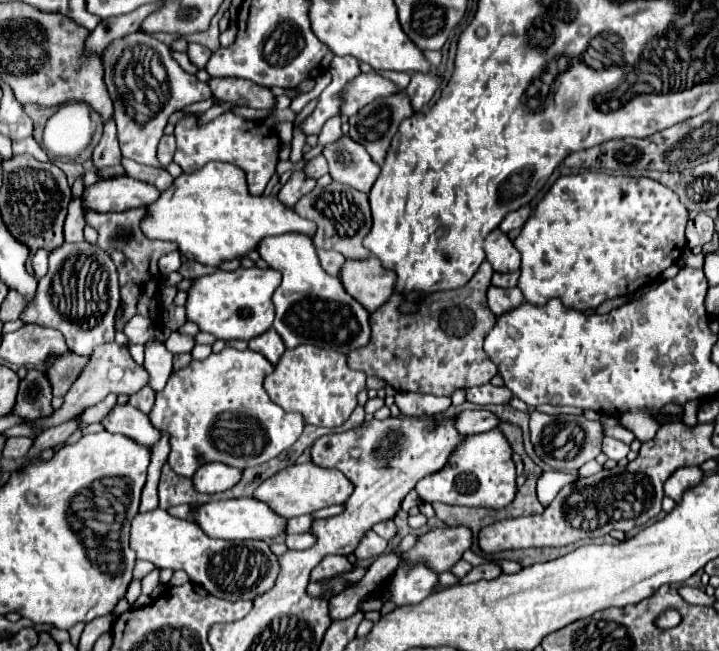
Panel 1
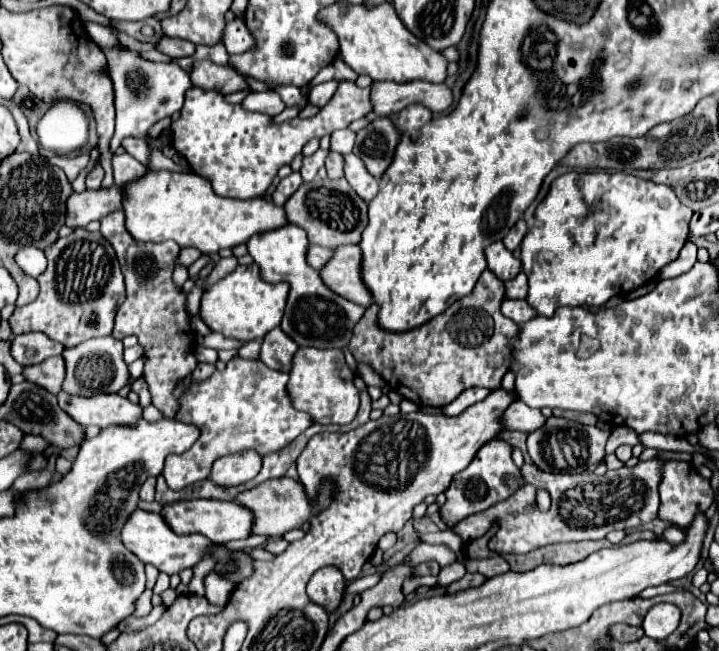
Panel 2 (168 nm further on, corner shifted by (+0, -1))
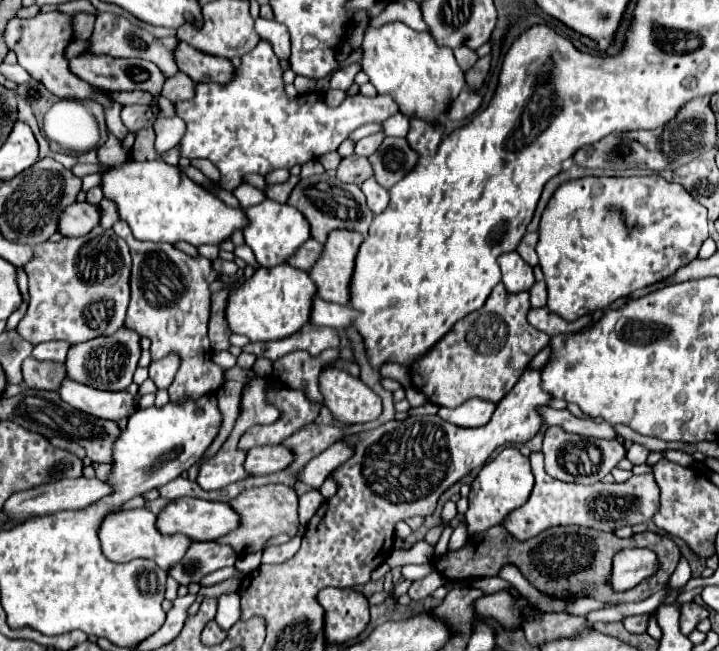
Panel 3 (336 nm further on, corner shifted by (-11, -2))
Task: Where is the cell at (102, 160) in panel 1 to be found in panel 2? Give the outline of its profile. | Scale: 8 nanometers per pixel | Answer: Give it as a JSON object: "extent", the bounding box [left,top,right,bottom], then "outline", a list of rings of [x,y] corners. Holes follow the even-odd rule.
{"extent":[86,164,104,190],"outline":[[[96,164],[96,166],[88,172],[88,178],[86,178],[86,188],[88,188],[88,190],[96,190],[96,188],[100,188],[102,180],[104,180],[104,168],[102,168],[100,164]]]}

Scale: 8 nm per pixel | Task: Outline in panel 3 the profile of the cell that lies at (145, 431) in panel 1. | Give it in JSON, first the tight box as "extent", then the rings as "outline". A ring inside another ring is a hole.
{"extent":[57,379,135,421],"outline":[[[63,379],[57,393],[73,409],[91,413],[101,419],[119,421],[135,413],[133,395],[129,395],[127,391],[99,391],[99,389],[81,385],[73,379]]]}

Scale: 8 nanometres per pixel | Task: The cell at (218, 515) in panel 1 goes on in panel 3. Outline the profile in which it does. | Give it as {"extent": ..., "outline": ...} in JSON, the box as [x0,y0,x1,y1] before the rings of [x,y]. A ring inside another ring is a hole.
{"extent":[157,497,239,541],"outline":[[[181,497],[175,501],[169,501],[161,513],[157,515],[157,531],[165,535],[187,535],[193,541],[215,541],[223,537],[225,533],[237,529],[239,525],[239,515],[227,505],[227,503],[213,503],[205,499],[191,499],[191,497]]]}

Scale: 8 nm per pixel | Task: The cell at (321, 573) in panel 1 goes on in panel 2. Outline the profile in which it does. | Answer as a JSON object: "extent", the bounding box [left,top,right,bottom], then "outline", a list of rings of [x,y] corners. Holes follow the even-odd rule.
{"extent":[308,566,346,612],"outline":[[[326,566],[320,568],[308,582],[308,596],[312,602],[328,608],[328,612],[334,612],[336,606],[342,600],[346,588],[346,578],[342,576],[338,566]]]}

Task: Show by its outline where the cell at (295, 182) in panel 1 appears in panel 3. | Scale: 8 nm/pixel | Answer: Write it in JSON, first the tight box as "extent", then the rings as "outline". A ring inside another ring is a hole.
{"extent":[265,175,299,203],"outline":[[[291,175],[285,183],[277,183],[277,185],[267,185],[265,187],[265,195],[273,201],[279,201],[279,203],[287,203],[287,197],[291,195],[291,189],[297,185],[299,177]]]}

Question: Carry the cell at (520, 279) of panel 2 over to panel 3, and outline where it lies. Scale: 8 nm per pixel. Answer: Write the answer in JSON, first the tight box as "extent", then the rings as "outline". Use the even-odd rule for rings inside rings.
{"extent":[529,281,547,309],"outline":[[[541,281],[541,283],[535,283],[529,293],[531,293],[531,305],[533,305],[535,309],[547,305],[547,287],[545,287],[543,281]]]}

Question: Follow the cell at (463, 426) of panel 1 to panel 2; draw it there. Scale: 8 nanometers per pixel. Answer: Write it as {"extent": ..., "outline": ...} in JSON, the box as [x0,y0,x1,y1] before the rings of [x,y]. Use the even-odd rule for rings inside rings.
{"extent":[500,400,544,432],"outline":[[[522,400],[512,402],[506,412],[502,414],[500,422],[504,424],[506,430],[520,430],[520,432],[532,432],[536,428],[540,428],[540,424],[544,424],[544,416],[540,410],[528,408]]]}

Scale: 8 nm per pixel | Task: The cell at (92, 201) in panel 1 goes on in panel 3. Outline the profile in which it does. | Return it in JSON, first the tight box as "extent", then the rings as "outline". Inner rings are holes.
{"extent":[57,203,99,237],"outline":[[[83,203],[69,205],[57,223],[57,231],[63,237],[79,237],[85,235],[89,229],[99,225],[99,207]]]}

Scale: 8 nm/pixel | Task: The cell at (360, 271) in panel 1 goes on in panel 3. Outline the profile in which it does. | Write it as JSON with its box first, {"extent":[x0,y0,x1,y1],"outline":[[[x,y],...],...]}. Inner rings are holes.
{"extent":[309,229,363,305],"outline":[[[333,229],[323,243],[323,253],[311,267],[309,277],[317,283],[323,301],[347,305],[347,285],[355,267],[355,253],[363,243],[363,235],[349,229]]]}

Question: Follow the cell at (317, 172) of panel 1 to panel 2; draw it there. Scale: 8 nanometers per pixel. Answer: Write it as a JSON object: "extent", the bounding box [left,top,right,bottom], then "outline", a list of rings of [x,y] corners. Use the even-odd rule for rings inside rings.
{"extent":[326,152,342,180],"outline":[[[330,152],[328,158],[326,158],[326,170],[328,170],[328,178],[336,180],[336,178],[342,178],[342,154],[336,154],[336,152]]]}

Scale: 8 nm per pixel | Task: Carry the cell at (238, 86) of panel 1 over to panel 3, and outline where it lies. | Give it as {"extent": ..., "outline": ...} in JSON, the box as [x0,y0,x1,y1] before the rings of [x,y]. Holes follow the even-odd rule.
{"extent":[173,41,235,83],"outline":[[[179,41],[173,55],[179,71],[189,75],[195,83],[209,83],[209,81],[225,83],[225,81],[231,81],[235,71],[231,61],[219,59],[207,53],[199,53],[197,49],[191,49],[183,41]]]}

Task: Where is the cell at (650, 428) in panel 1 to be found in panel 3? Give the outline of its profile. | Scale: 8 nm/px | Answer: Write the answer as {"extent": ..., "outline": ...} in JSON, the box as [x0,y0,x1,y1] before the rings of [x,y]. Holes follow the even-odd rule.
{"extent":[543,427,625,485],"outline":[[[549,427],[543,439],[543,455],[545,455],[545,471],[559,481],[565,483],[581,483],[581,485],[593,485],[603,481],[617,463],[625,457],[625,447],[621,441],[603,441],[593,437],[579,437],[573,433],[567,433],[559,427]]]}

